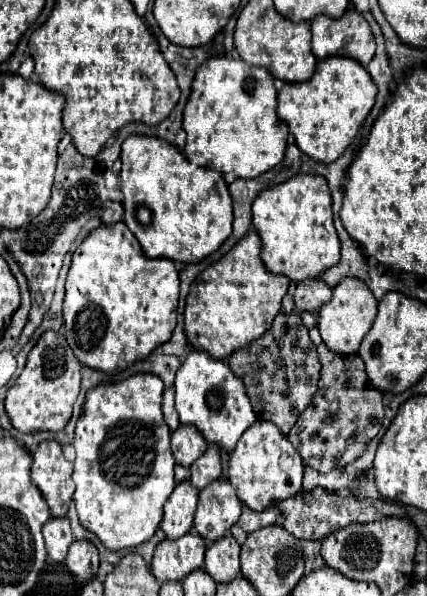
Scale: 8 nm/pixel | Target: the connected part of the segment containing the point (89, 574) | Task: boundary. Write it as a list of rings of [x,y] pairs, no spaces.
[[[75,540],[69,546],[69,554],[65,562],[67,562],[67,568],[75,576],[79,576],[81,580],[89,580],[97,574],[99,554],[97,554],[97,548],[89,540]]]

